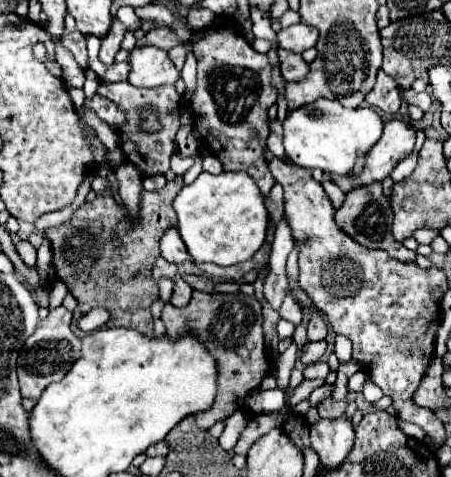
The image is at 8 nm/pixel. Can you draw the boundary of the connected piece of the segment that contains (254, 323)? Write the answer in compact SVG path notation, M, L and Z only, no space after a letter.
M193 291L193 297L187 307L165 305L161 315L167 335L177 339L185 329L193 327L199 339L209 347L211 355L219 363L219 385L213 409L197 413L195 421L201 429L211 429L217 421L229 417L233 411L243 409L245 397L261 385L261 379L271 371L271 363L267 359L267 349L263 343L263 315L261 303L255 295L245 293L227 293L227 295L211 295L203 291Z

